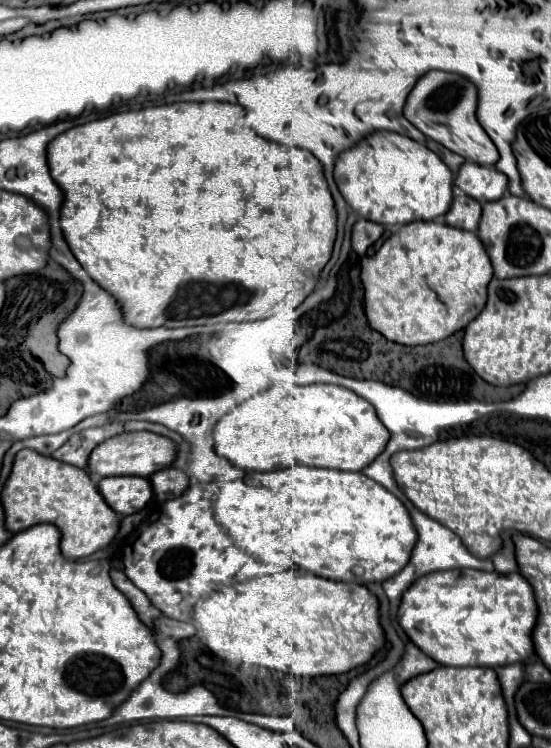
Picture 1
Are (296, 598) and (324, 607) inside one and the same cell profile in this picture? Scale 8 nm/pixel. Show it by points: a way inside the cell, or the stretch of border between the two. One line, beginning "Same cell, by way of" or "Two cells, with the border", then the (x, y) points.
Same cell, by way of (310, 604)

